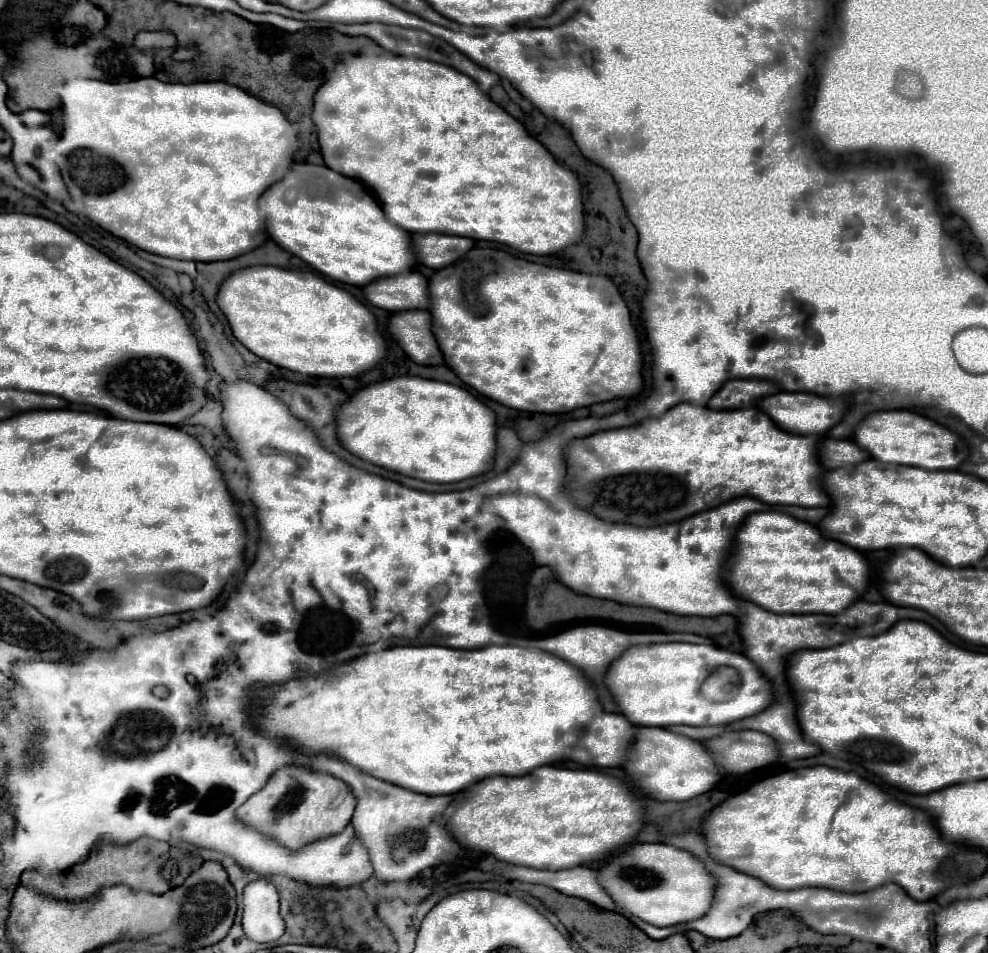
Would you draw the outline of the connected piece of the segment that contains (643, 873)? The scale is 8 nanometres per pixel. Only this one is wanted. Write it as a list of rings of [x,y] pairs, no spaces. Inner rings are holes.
[[[636,843],[620,855],[614,855],[598,871],[598,883],[622,911],[656,927],[670,927],[704,917],[714,895],[714,879],[702,861],[664,843]]]

